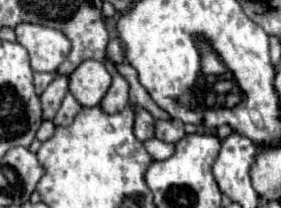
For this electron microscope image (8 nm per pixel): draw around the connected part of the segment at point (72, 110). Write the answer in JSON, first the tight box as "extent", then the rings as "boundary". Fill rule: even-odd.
{"extent":[53,92,83,126],"boundary":[[[67,92],[67,96],[65,96],[61,108],[57,110],[57,116],[53,118],[53,122],[55,122],[57,126],[69,126],[81,108],[83,108],[83,106],[75,100],[75,96],[73,96],[71,92]]]}

